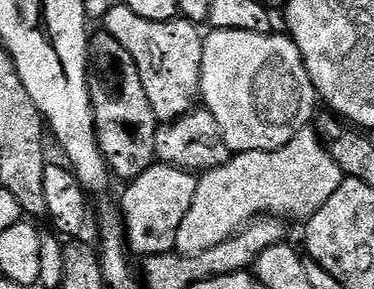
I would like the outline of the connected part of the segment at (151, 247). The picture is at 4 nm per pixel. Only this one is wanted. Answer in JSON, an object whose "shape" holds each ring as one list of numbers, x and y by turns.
{"shape":[[155,163,135,181,129,182,122,193,122,224,124,241,131,254,139,253,145,259,152,255,175,252,176,231,192,207,192,195,196,195,198,177,187,169,177,169,171,165]]}

